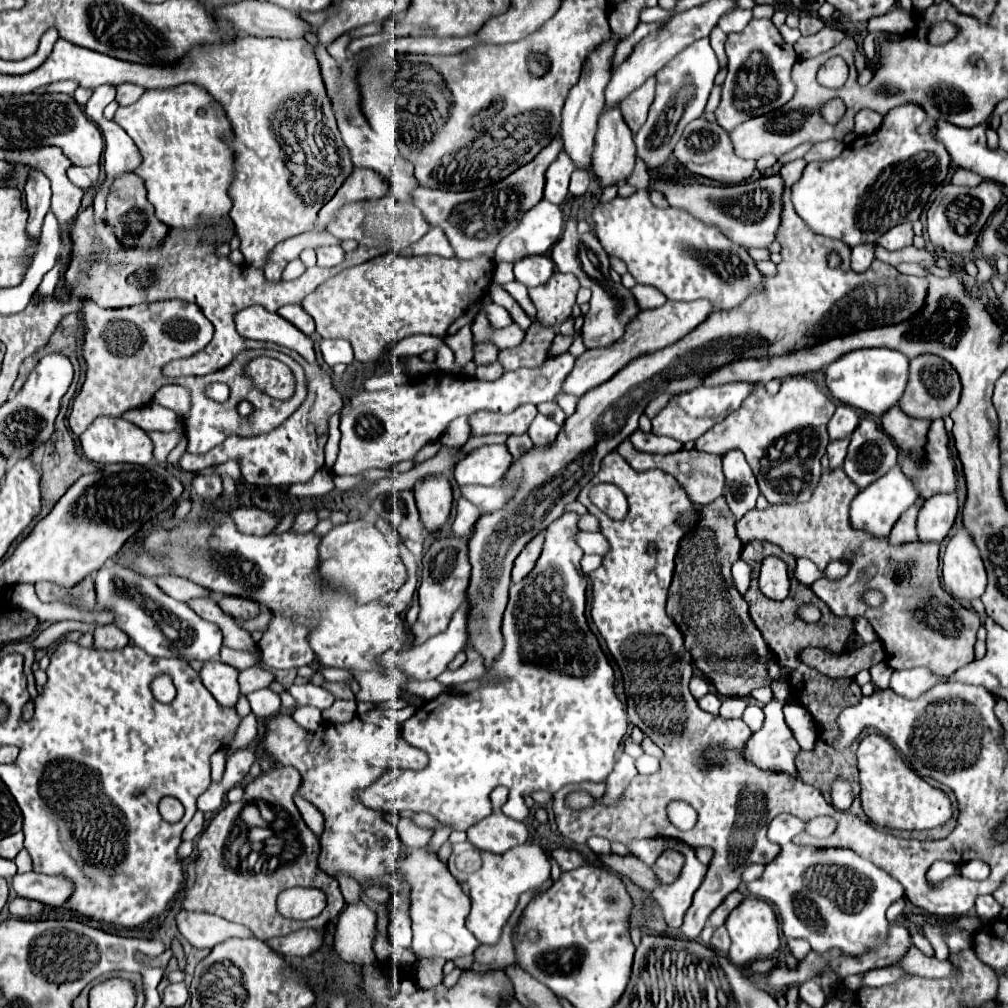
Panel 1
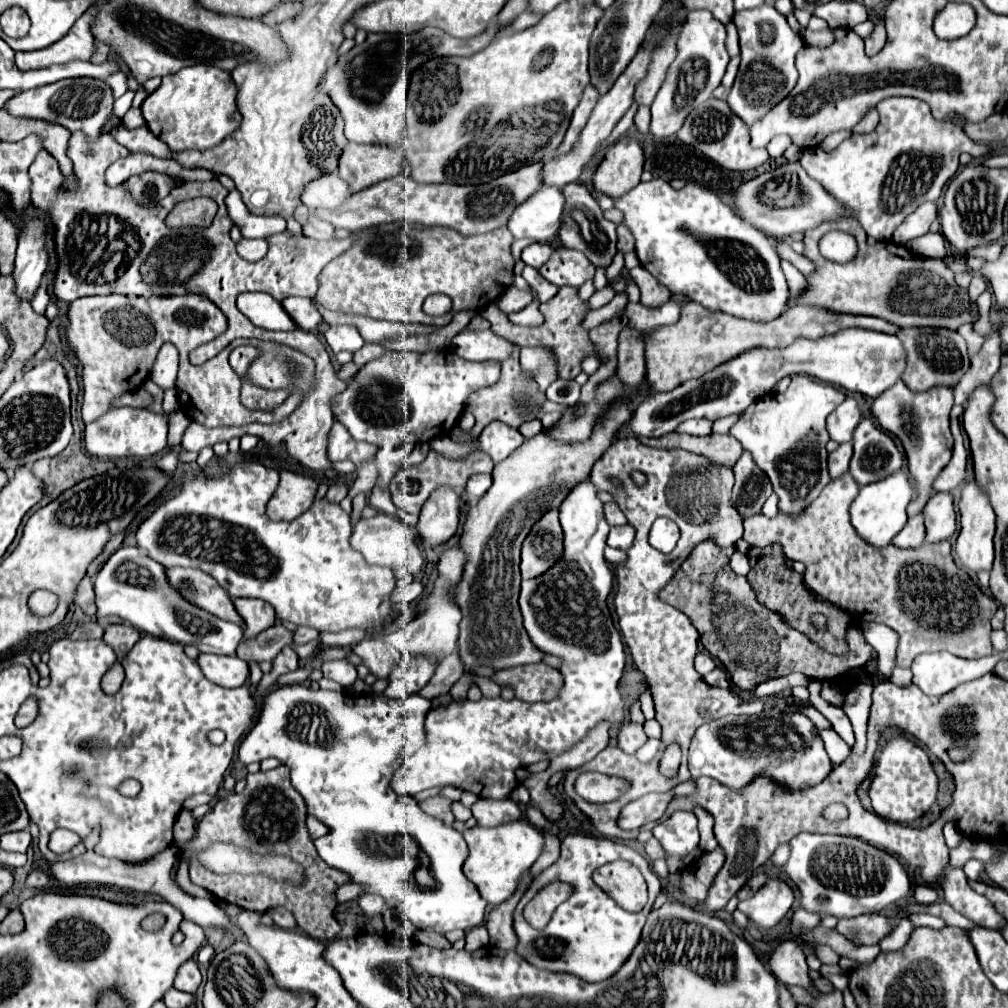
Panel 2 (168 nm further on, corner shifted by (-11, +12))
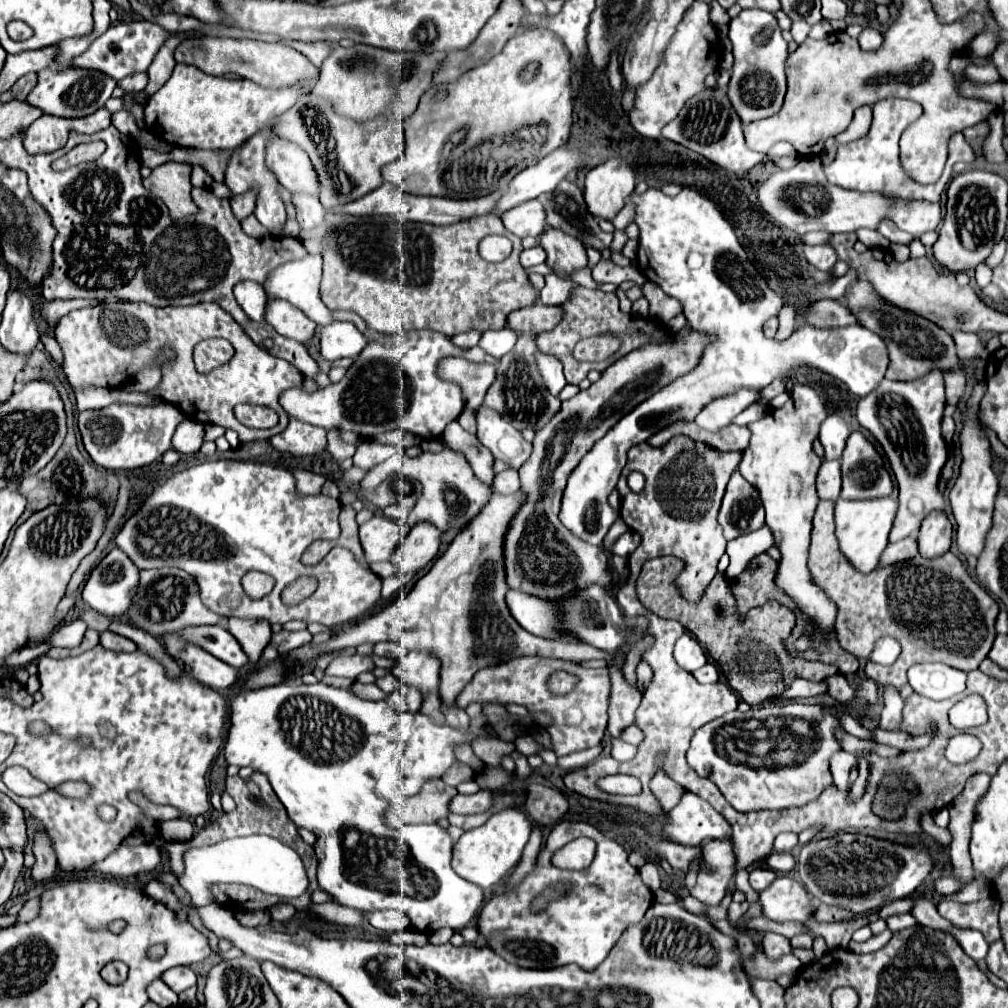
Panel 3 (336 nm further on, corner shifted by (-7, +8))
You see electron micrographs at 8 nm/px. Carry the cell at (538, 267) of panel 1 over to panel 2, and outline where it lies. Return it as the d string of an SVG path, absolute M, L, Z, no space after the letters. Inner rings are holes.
M534 243L522 251L522 261L534 269L540 269L552 255L552 245L548 243Z

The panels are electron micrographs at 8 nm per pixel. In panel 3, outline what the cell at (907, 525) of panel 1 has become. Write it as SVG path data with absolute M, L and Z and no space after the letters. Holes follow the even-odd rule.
M906 537L902 541L896 541L896 543L890 543L882 557L880 557L880 565L888 565L888 563L896 563L896 561L906 561L910 557L918 555L918 541L916 537Z

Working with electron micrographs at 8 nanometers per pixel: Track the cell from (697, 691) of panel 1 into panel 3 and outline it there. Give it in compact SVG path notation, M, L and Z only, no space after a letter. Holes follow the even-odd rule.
M684 633L684 637L678 639L678 643L674 647L674 659L678 661L680 667L684 667L690 673L708 663L704 649L700 647L700 643L690 633Z

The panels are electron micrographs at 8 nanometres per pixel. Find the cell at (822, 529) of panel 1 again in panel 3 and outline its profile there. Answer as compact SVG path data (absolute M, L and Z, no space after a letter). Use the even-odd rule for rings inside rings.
M820 501L814 513L814 527L812 527L812 543L808 549L808 571L812 573L812 581L836 603L838 617L836 617L836 635L848 653L854 657L867 659L865 674L878 685L894 685L900 689L906 683L906 671L914 663L924 661L942 661L962 671L974 671L986 659L992 641L996 637L994 621L998 615L996 601L968 575L962 561L954 553L944 553L940 557L926 559L916 555L908 561L878 567L872 573L860 573L848 559L842 555L836 539L836 523L834 523L834 501ZM890 635L898 639L902 645L902 653L894 665L882 666L870 660L870 653L878 637Z

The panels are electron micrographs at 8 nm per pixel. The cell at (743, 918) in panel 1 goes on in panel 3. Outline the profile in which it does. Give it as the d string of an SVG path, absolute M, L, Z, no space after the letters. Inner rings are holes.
M776 877L770 887L760 893L762 915L772 921L808 921L812 917L812 899L806 889L790 879Z

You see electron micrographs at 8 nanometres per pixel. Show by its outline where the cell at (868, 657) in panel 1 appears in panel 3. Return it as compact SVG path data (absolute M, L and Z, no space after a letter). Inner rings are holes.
M656 557L646 561L636 581L636 595L648 611L664 619L676 619L690 633L694 633L696 639L708 649L710 657L722 667L728 685L742 697L742 701L754 707L784 691L796 677L808 677L808 681L824 681L838 673L834 665L792 657L786 651L784 641L790 637L796 625L796 617L790 607L780 605L778 601L768 601L768 605L762 609L750 609L742 617L732 595L730 581L722 571L718 571L710 581L700 601L692 603L682 599L674 589L678 589L676 579L684 567L686 565L678 557Z

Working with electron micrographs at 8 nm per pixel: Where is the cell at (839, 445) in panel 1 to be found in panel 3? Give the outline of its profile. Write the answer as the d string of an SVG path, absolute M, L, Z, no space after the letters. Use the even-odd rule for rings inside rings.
M824 461L818 471L816 479L818 495L820 499L838 499L840 497L840 487L842 487L842 473L840 473L840 461Z

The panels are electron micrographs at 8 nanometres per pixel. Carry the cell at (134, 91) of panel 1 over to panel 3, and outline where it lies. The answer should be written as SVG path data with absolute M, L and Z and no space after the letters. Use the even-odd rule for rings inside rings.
M142 71L142 73L134 73L134 75L130 75L130 77L126 77L126 79L122 79L120 83L118 83L126 93L134 93L134 91L142 91L146 85L148 85L148 75Z

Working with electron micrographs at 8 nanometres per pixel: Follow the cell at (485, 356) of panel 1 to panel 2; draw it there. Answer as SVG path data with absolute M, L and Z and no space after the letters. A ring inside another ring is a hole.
M508 287L508 289L500 295L500 299L496 301L496 305L498 305L504 313L512 313L512 311L524 309L532 299L534 299L532 291L518 289L518 287Z

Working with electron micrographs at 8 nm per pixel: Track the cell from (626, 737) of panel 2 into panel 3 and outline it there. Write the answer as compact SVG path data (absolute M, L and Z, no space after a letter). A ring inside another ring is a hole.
M610 667L610 679L612 679L612 693L610 693L610 709L608 709L608 731L612 737L620 739L622 733L634 725L634 713L642 701L642 695L636 687L630 687L624 681L624 675L620 669Z

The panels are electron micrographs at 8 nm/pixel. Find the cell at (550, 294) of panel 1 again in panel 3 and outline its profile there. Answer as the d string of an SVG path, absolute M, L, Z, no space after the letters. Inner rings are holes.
M546 229L542 233L540 245L548 255L546 265L554 273L570 275L574 271L588 267L588 255L584 251L584 245L580 245L580 241L574 241L566 233L560 233L556 229Z

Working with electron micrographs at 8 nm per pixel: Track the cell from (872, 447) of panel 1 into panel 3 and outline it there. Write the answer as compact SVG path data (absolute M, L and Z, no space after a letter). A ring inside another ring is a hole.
M852 431L842 453L842 499L886 497L894 489L882 455L860 433Z

